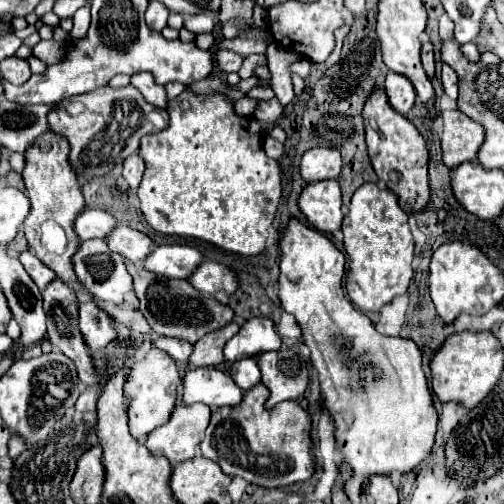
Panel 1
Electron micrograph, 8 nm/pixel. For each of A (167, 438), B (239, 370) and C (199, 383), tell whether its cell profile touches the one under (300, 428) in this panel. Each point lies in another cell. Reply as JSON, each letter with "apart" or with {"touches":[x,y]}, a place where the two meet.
{"A":{"touches":[204,432]},"B":{"touches":[253,386]},"C":{"touches":[231,406]}}

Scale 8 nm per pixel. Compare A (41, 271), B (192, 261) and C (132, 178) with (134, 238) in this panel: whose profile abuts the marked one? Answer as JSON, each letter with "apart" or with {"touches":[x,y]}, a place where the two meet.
{"A":"apart","B":{"touches":[149,254]},"C":"apart"}

